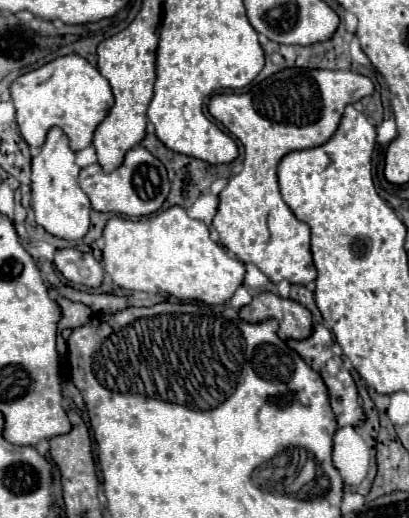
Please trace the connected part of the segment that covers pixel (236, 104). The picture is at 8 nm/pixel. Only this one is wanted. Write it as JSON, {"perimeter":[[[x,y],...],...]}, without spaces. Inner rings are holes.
{"perimeter":[[[284,69],[266,81],[254,85],[250,91],[242,95],[222,93],[214,95],[208,103],[210,115],[220,121],[234,137],[238,137],[244,145],[246,161],[244,169],[234,175],[224,191],[220,193],[218,213],[214,217],[214,229],[220,235],[220,243],[232,251],[240,261],[256,265],[270,281],[280,283],[282,279],[294,285],[306,285],[316,279],[316,267],[310,253],[310,227],[296,219],[292,209],[284,203],[280,189],[278,189],[278,175],[276,167],[280,159],[292,151],[312,149],[324,145],[344,115],[344,107],[350,103],[360,101],[366,95],[372,95],[374,83],[354,71],[326,71],[326,69]]]}

